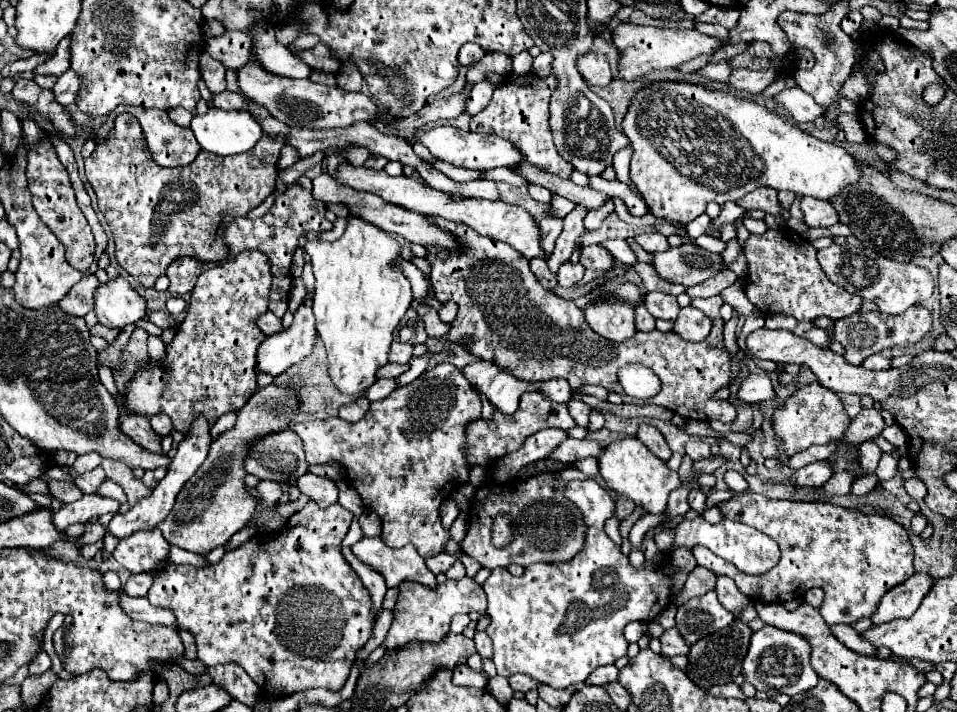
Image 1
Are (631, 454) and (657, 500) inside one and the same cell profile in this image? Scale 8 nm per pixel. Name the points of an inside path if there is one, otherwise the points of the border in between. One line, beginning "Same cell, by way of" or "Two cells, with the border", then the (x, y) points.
Same cell, by way of (649, 483)

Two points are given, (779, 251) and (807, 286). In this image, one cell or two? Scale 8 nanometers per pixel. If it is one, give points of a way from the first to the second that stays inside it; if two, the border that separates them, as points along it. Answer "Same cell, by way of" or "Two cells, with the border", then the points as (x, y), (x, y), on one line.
Same cell, by way of (793, 267), (798, 275), (807, 280)

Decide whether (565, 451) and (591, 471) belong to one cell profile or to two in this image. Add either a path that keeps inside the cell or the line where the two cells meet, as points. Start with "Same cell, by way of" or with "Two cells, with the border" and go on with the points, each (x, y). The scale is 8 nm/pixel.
Two cells, with the border (571, 463), (575, 462), (576, 460), (579, 460), (580, 458), (587, 458), (588, 456), (597, 457)

